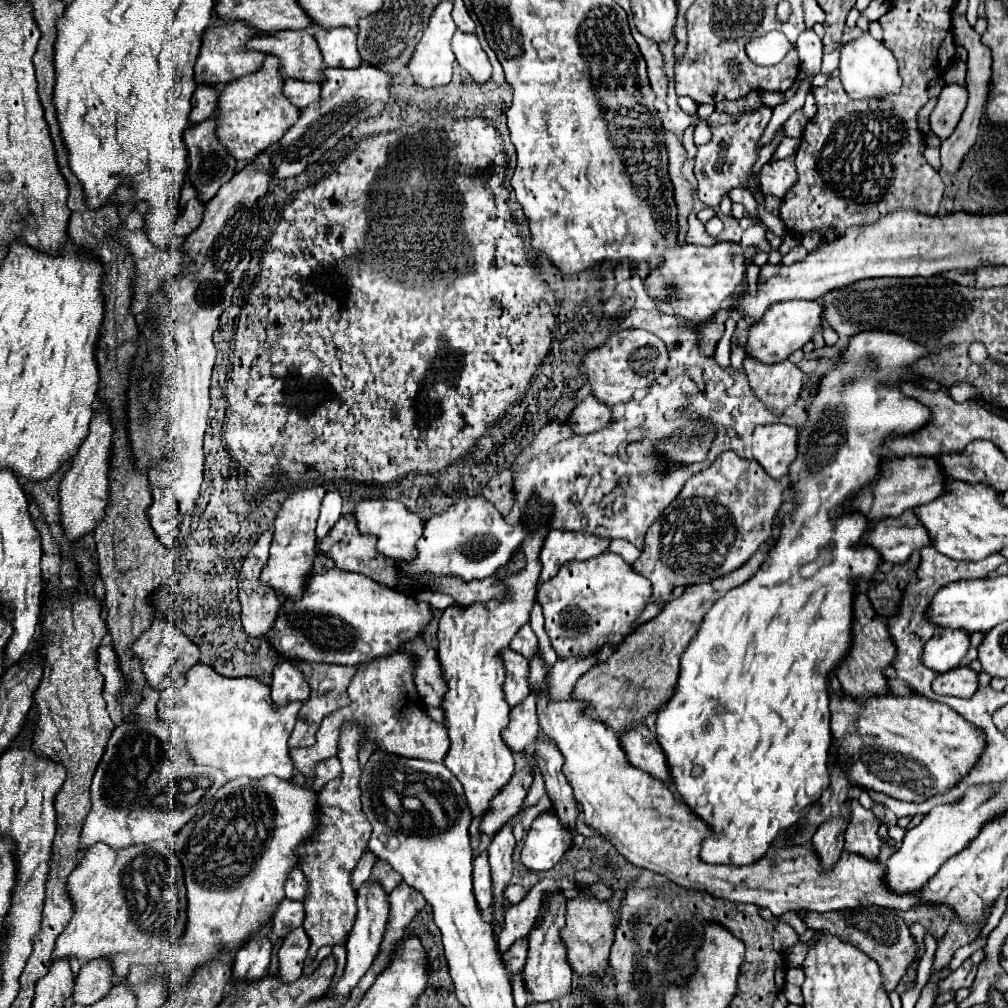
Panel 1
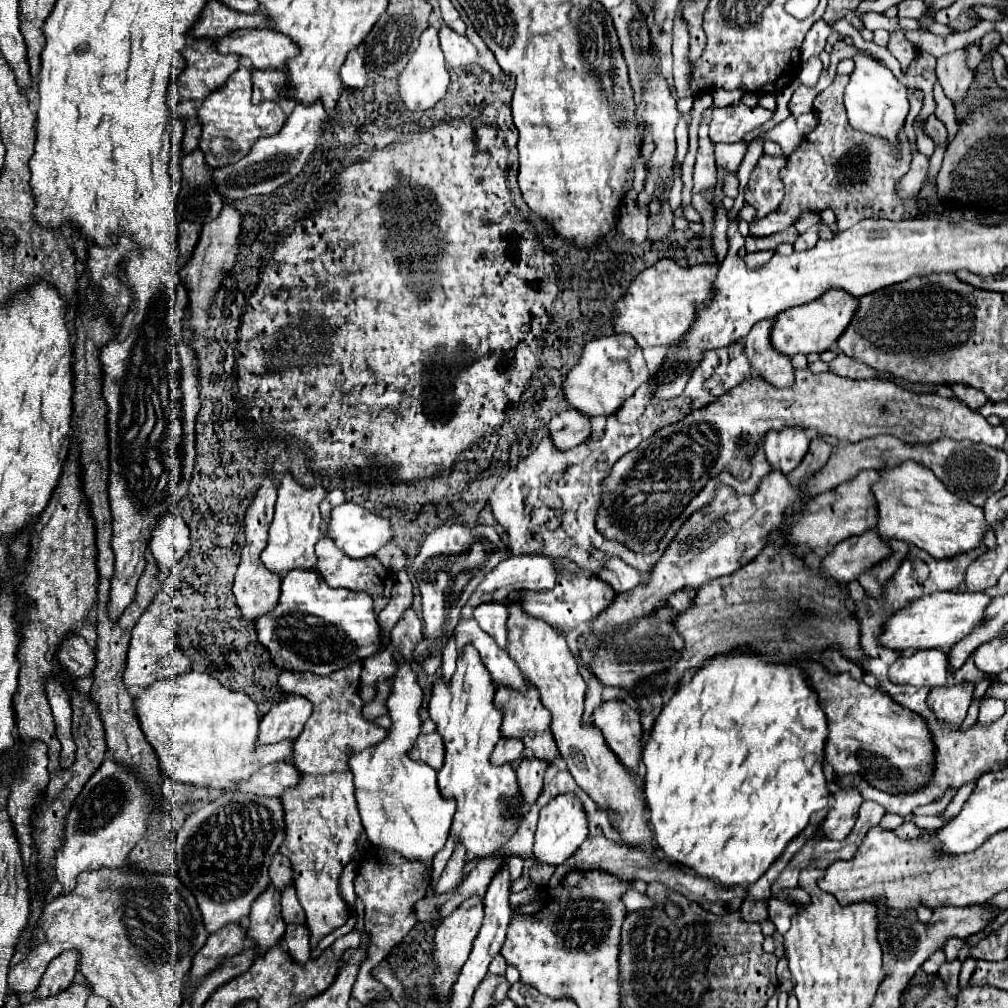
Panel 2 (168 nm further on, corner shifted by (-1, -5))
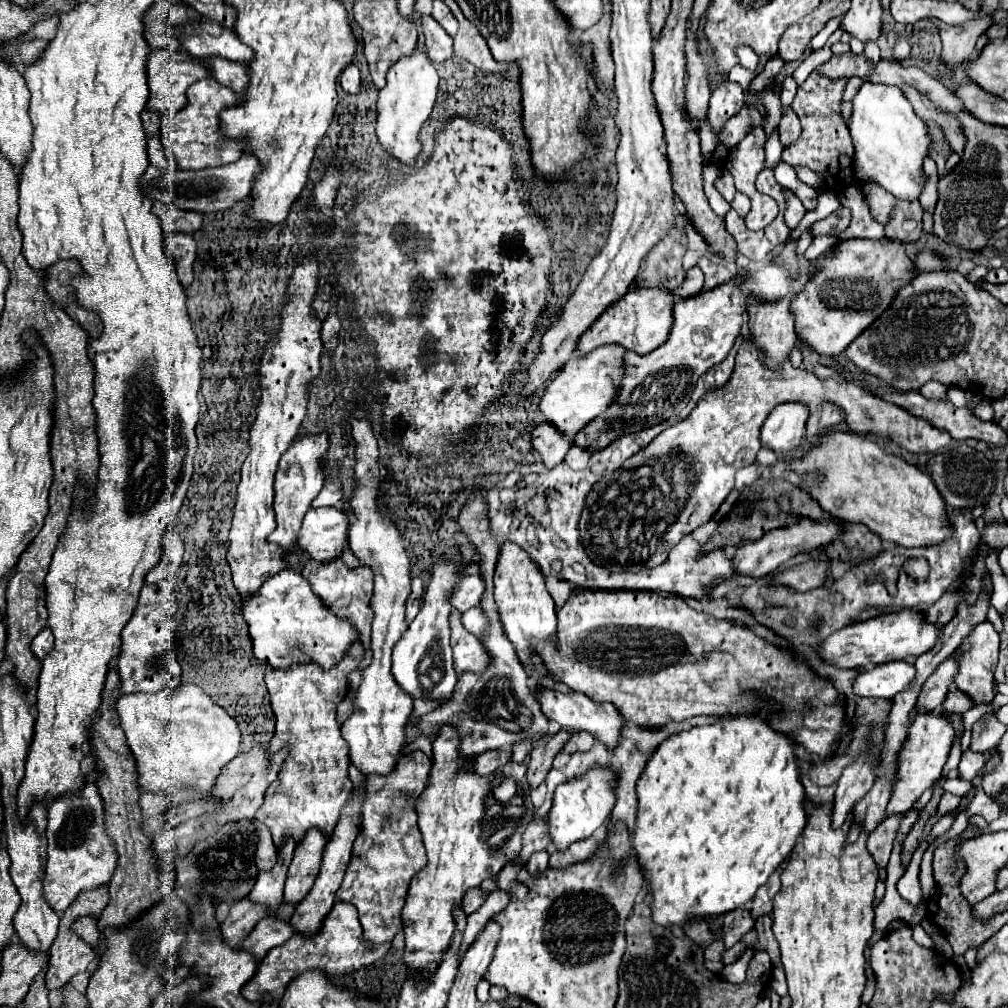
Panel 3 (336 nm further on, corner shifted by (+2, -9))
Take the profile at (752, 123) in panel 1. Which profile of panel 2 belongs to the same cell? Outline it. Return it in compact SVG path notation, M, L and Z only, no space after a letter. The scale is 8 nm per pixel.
M745 103L713 109L709 137L717 143L737 143L747 131L759 129L772 116L771 111L761 106L747 107Z

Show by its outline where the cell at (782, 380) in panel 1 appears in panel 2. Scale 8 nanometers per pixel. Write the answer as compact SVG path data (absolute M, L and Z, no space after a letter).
M761 321L761 325L755 325L749 331L749 337L745 337L745 351L755 375L763 377L767 383L775 387L789 387L795 379L791 359L783 353L775 353L769 341L773 325L775 321Z

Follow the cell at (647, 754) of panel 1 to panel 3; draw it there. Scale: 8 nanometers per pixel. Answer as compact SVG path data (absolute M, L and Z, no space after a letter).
M654 591L574 593L558 611L558 649L554 649L554 645L538 645L538 653L542 653L542 659L556 681L568 685L572 691L580 691L562 693L560 687L546 685L546 689L536 695L546 717L562 727L592 733L594 739L606 745L606 749L618 745L622 735L622 715L628 723L638 727L664 727L672 721L686 721L696 715L724 717L732 713L754 713L760 697L770 697L782 705L782 713L772 717L772 727L794 735L798 745L810 753L814 751L822 759L834 747L844 743L844 729L852 731L846 705L832 681L818 677L818 673L796 659L794 653L764 641L750 627L696 611L682 597Z

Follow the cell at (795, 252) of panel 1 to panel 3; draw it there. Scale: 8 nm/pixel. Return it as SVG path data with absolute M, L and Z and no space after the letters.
M840 207L832 215L828 215L826 219L812 223L808 227L808 231L814 237L816 235L834 235L834 237L838 237L848 225L850 225L850 209L848 207Z

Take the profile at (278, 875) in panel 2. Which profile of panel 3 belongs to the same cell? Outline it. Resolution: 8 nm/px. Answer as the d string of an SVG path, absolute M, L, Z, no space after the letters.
M254 821L254 823L258 825L260 835L262 835L258 849L256 849L256 865L260 871L270 871L278 863L278 849L274 849L274 843L272 843L272 837L266 825L262 825L260 821Z

